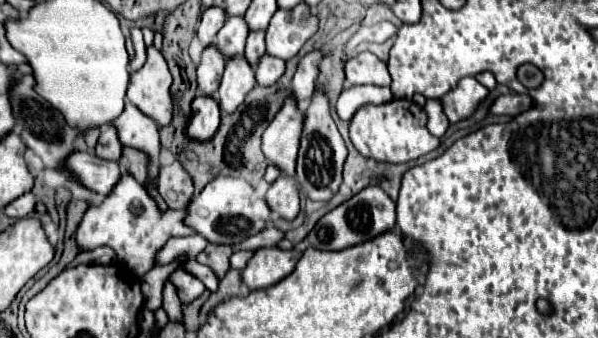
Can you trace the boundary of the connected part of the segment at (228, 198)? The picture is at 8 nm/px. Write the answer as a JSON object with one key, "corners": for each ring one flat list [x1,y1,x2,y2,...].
{"corners":[[215,178,209,182,203,192,199,192,189,208,187,208,187,226,197,230,203,238,217,244,231,244,237,246,239,242,247,240,249,236,259,234,259,230,265,230,271,220,271,208,263,198,259,198,253,190,253,186,241,178]]}

